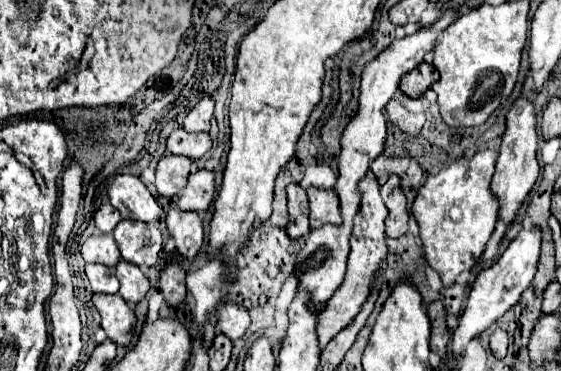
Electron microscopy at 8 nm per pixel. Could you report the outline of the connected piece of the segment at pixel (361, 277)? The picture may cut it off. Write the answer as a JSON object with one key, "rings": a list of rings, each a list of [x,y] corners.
{"rings":[[[369,170],[365,174],[365,178],[357,184],[359,192],[361,192],[361,204],[359,204],[359,212],[353,220],[353,234],[351,234],[351,252],[349,252],[349,260],[347,260],[347,274],[343,284],[339,286],[339,290],[333,294],[333,298],[327,302],[325,310],[319,314],[317,320],[317,340],[319,340],[319,348],[323,350],[327,346],[327,342],[341,332],[347,324],[351,324],[351,320],[361,312],[363,302],[369,298],[371,288],[373,288],[373,280],[375,274],[379,272],[379,268],[383,266],[385,258],[387,258],[387,236],[385,236],[385,218],[387,218],[387,206],[381,200],[379,194],[379,182],[375,178],[375,174]]]}

